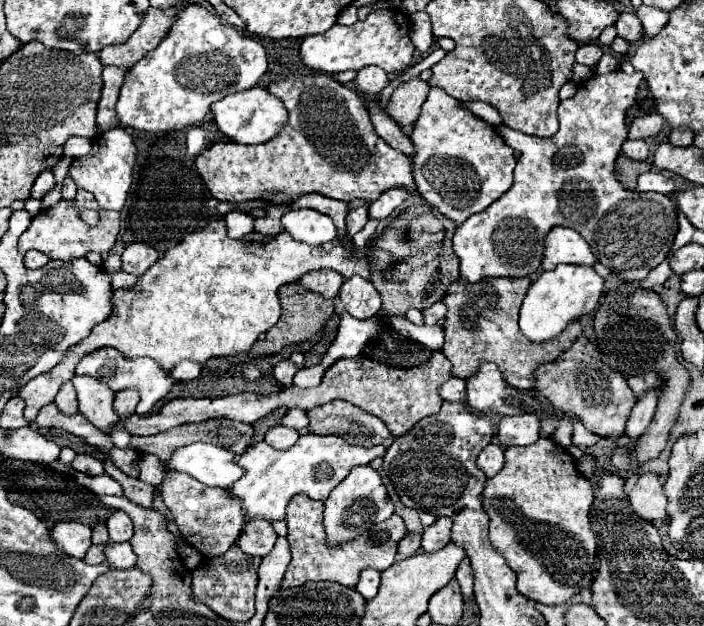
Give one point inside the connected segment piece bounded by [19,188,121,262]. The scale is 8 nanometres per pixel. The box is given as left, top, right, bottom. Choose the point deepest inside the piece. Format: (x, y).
(58, 232)

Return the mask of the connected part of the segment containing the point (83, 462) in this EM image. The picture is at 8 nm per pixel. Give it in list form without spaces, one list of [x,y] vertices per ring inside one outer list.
[[[79,454],[71,464],[77,472],[85,472],[85,474],[91,474],[91,476],[99,476],[99,474],[105,472],[103,462],[99,462],[93,456],[87,456],[87,454]]]

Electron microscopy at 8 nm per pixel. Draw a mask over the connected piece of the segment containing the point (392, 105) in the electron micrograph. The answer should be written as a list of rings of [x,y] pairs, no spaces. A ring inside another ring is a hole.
[[[411,78],[409,82],[403,82],[395,88],[389,104],[387,104],[387,114],[401,126],[407,128],[411,126],[421,112],[421,104],[425,102],[429,94],[429,82],[417,78]]]

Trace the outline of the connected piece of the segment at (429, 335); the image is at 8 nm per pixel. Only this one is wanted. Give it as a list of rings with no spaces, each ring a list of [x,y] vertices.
[[[391,316],[389,326],[391,326],[393,330],[401,332],[401,336],[405,336],[405,338],[409,338],[409,340],[415,340],[415,342],[421,342],[423,346],[427,346],[427,348],[431,348],[431,350],[439,350],[441,344],[443,344],[443,340],[445,340],[443,328],[441,328],[439,324],[435,324],[435,326],[427,326],[427,324],[417,326],[417,324],[415,324],[415,326],[413,326],[413,324],[411,324],[407,318],[403,318],[403,316]]]

